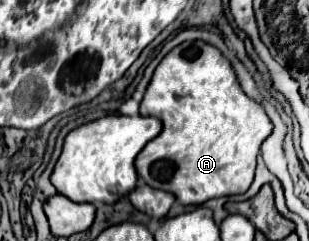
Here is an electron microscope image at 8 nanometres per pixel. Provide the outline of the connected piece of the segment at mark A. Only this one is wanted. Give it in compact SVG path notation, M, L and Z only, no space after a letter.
M205 41L181 43L163 57L141 101L141 113L157 115L163 121L163 131L147 143L139 153L139 159L135 159L137 173L147 185L173 193L183 205L201 205L215 197L245 193L255 177L259 147L273 131L265 107L245 95L229 59Z

